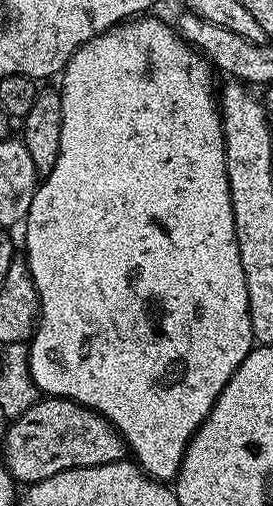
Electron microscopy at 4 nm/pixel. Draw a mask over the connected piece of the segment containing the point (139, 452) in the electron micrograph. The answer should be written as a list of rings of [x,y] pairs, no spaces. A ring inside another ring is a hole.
[[[149,17],[118,25],[115,32],[102,34],[92,42],[83,44],[65,65],[59,78],[63,100],[59,156],[51,172],[44,175],[38,185],[31,200],[31,208],[25,213],[23,261],[37,289],[39,307],[33,333],[27,342],[28,369],[33,385],[42,395],[63,398],[100,415],[120,435],[124,445],[130,451],[133,449],[132,457],[136,465],[150,479],[165,484],[177,478],[190,443],[207,421],[231,376],[235,376],[239,364],[243,364],[253,349],[255,339],[249,315],[247,280],[243,276],[243,264],[239,260],[239,244],[235,236],[235,216],[225,167],[225,140],[220,129],[201,130],[201,122],[194,112],[181,110],[181,106],[205,106],[209,102],[209,82],[201,67],[202,59],[195,56],[194,51],[177,37],[172,27],[165,28],[159,21]],[[148,66],[169,66],[161,74],[162,82],[157,74],[145,74]]]

